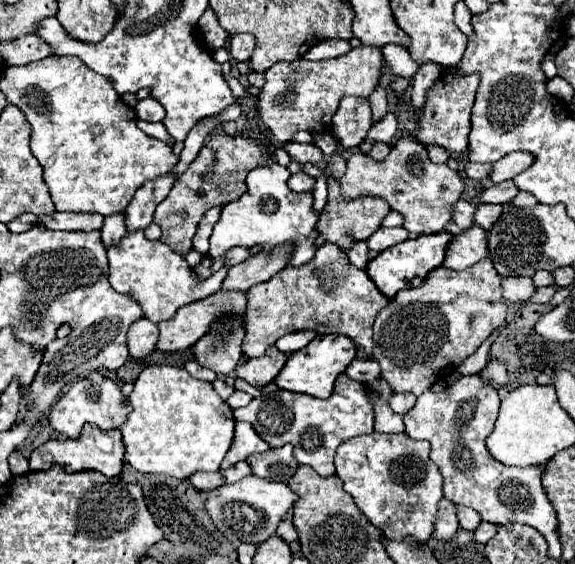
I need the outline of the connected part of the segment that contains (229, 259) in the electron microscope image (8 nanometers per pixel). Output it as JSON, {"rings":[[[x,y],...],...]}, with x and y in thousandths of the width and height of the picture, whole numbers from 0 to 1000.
{"rings":[[[403,440],[397,443],[397,454],[393,454],[393,472],[410,472],[417,465],[424,465],[428,457],[435,457],[438,447],[431,440]]]}

